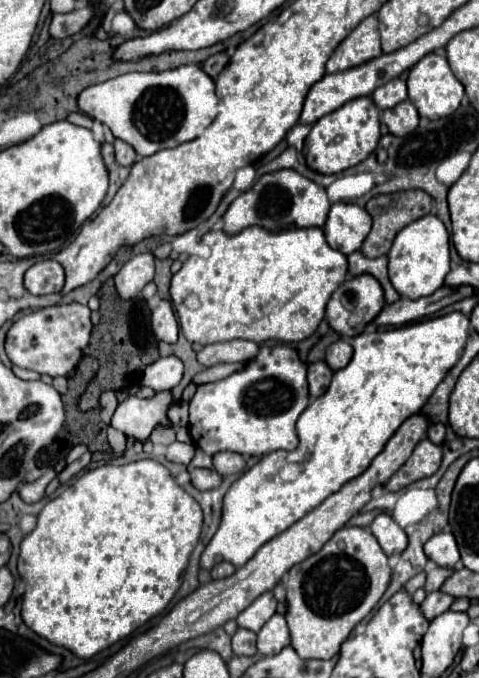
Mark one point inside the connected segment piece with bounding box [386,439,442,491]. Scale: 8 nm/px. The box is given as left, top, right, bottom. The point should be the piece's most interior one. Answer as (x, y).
(425, 460)

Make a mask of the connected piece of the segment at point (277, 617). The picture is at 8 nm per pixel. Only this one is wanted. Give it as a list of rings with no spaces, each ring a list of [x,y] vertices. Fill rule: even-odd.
[[[274,613],[266,625],[258,631],[258,651],[260,655],[276,655],[290,645],[288,625],[280,613]]]

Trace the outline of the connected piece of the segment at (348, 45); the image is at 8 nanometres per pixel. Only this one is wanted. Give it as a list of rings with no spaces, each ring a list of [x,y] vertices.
[[[376,15],[366,17],[332,53],[326,63],[328,73],[344,71],[356,65],[362,65],[370,59],[382,55],[380,49],[380,33],[378,33],[378,19]]]

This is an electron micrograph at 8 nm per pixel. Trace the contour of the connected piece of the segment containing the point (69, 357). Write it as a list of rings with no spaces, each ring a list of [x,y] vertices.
[[[60,303],[54,307],[44,307],[12,323],[6,335],[6,355],[22,369],[32,369],[50,377],[68,377],[68,373],[80,363],[82,351],[90,341],[90,333],[92,321],[90,309],[86,305]]]

